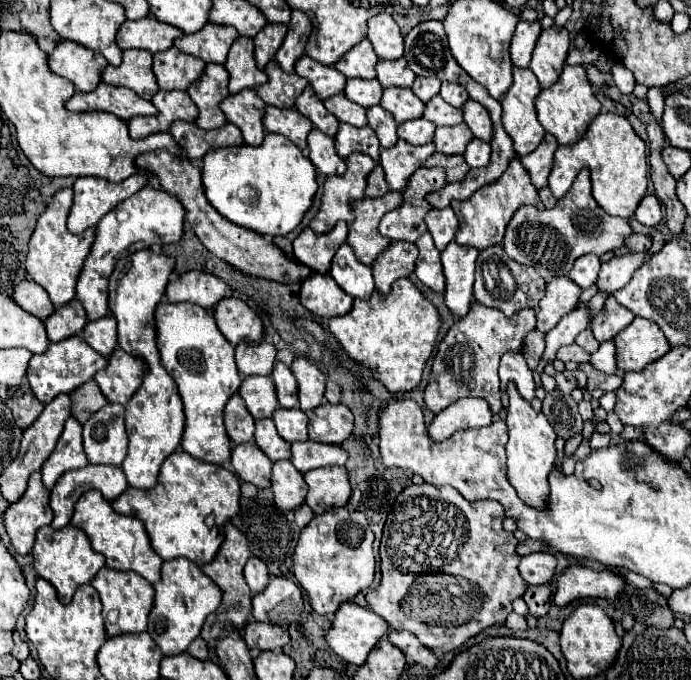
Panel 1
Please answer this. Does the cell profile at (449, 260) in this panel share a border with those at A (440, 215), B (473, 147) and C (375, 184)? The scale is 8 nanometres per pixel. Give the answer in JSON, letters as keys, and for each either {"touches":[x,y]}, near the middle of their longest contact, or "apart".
{"A":{"touches":[447,245]},"B":"apart","C":"apart"}

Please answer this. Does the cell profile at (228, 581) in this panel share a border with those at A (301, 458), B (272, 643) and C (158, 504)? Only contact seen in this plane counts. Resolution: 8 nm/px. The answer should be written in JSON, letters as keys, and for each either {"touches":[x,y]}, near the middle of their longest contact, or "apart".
{"A":"apart","B":{"touches":[244,625]},"C":{"touches":[220,546]}}

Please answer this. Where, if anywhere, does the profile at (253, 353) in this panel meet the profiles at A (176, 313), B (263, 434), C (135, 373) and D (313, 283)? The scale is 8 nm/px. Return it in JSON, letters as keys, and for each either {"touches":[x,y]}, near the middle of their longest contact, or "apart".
{"A":{"touches":[236,364]},"B":"apart","C":"apart","D":"apart"}

